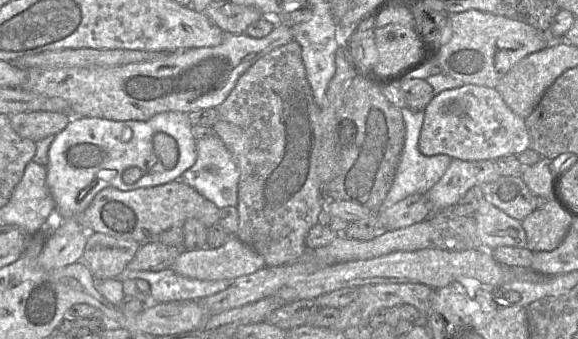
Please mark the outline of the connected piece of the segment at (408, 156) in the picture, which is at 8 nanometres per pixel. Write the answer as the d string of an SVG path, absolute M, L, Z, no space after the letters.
M408 107L400 111L406 127L405 144L394 182L382 204L382 208L389 208L410 195L425 195L442 178L452 160L449 156L443 154L435 156L423 155L419 151L419 137L422 130L424 113L413 112Z

